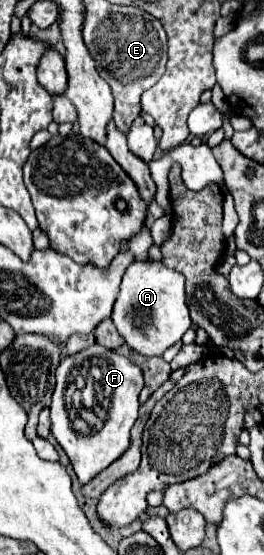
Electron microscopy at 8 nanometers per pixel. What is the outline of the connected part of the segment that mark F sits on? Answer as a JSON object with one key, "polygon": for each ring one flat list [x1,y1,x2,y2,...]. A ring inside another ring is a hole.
{"polygon":[[93,345,93,347,87,347,83,349,81,353,75,353,75,355,67,355,63,357,57,373,55,373,55,391,53,391,53,397,51,397,51,433,53,437,57,439,57,443,63,447,63,451,67,453,79,481,85,485,89,483,99,471,103,471,105,467,109,467,115,459,119,459,129,443,131,443,131,427,133,423,137,421,137,415,139,415,139,393,143,389,143,371,139,371,139,367,133,363,133,361,127,361,127,357,123,355,117,355,115,351,107,349,107,347,101,347,101,345],[79,381,81,381,81,387,83,383,93,383,93,407,87,409,81,405,81,409,73,403,73,393,79,389]]}

